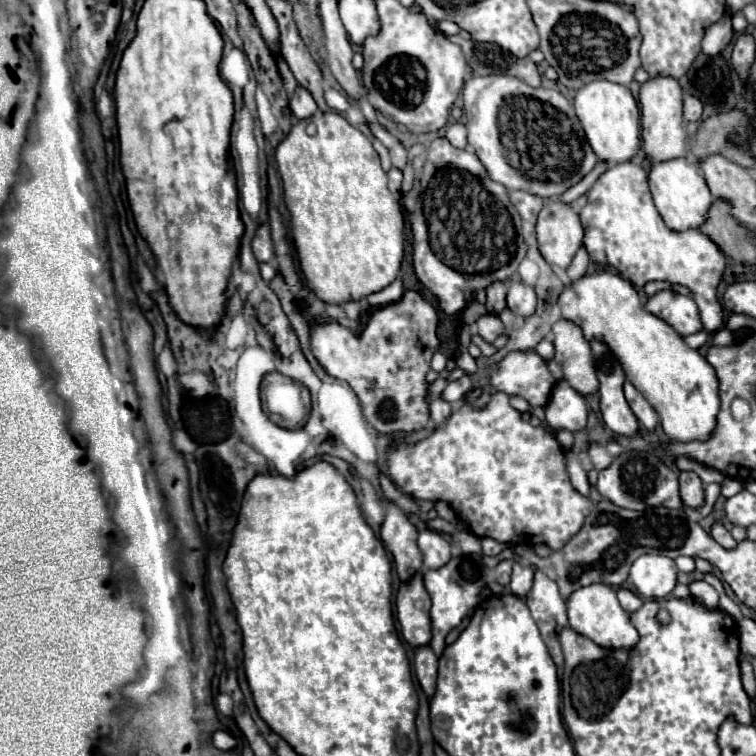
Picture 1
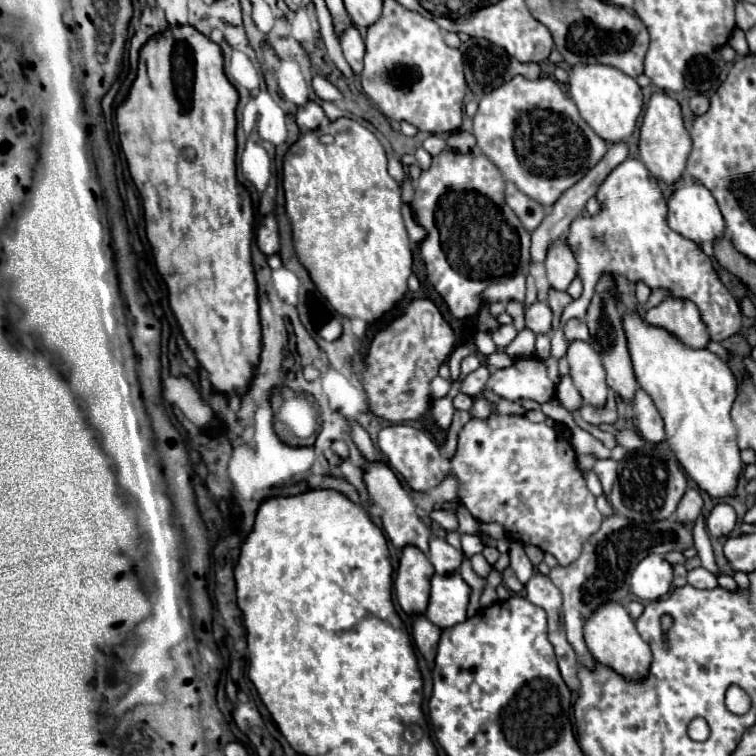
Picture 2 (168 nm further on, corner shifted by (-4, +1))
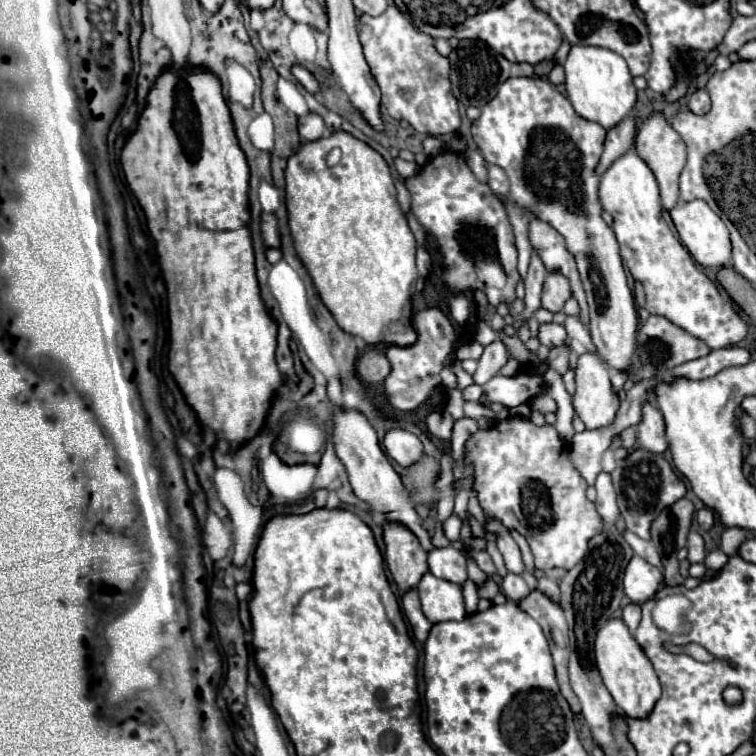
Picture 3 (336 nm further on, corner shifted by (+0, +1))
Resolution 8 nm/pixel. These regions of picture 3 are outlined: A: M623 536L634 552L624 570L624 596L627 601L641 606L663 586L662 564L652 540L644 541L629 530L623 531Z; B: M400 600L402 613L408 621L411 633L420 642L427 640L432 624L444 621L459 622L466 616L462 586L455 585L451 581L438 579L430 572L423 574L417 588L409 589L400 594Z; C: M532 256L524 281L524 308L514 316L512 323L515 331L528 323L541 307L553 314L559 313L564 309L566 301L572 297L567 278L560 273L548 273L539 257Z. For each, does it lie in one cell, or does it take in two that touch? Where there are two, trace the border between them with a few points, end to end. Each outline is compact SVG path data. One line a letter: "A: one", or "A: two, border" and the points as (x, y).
A: two, border (634, 555), (637, 554), (660, 569)
B: two, border (416, 588), (421, 610), (424, 616), (432, 623)
C: two, border (548, 273), (543, 279), (541, 291), (542, 306)

